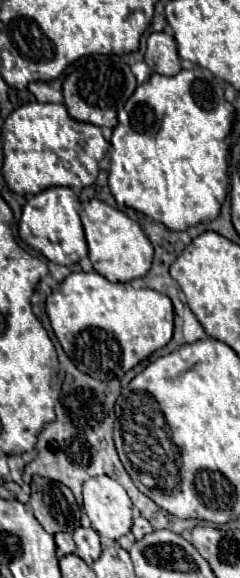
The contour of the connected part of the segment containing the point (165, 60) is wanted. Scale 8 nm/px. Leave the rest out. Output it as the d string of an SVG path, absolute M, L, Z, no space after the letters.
M164 31L150 33L146 63L160 75L176 75L180 71L180 57L176 51L174 37Z

